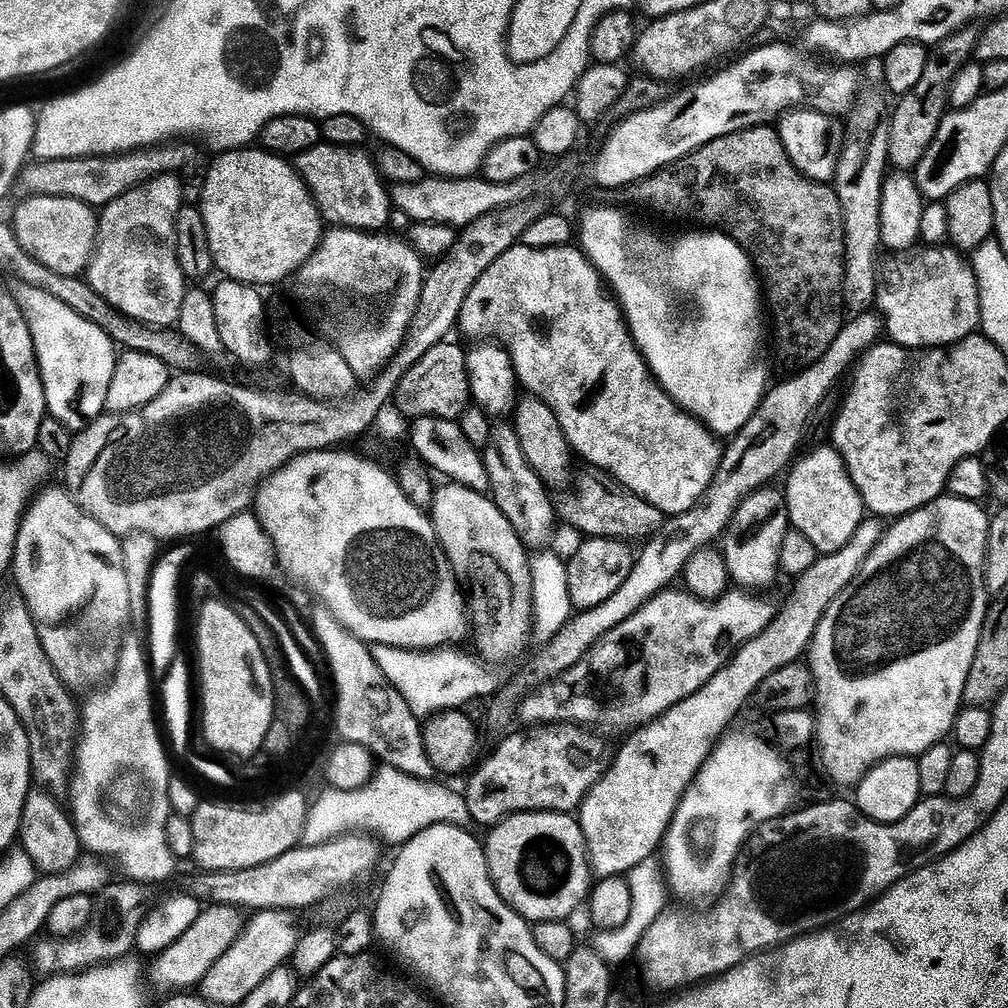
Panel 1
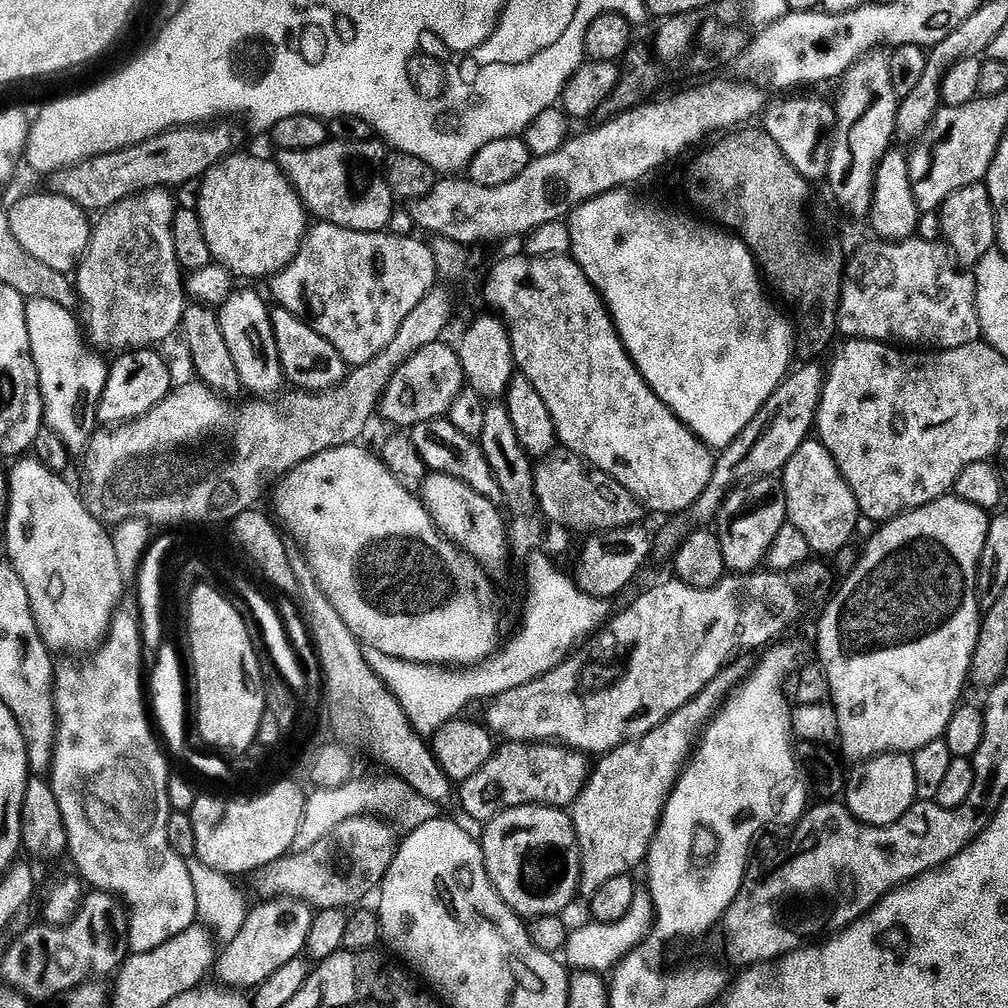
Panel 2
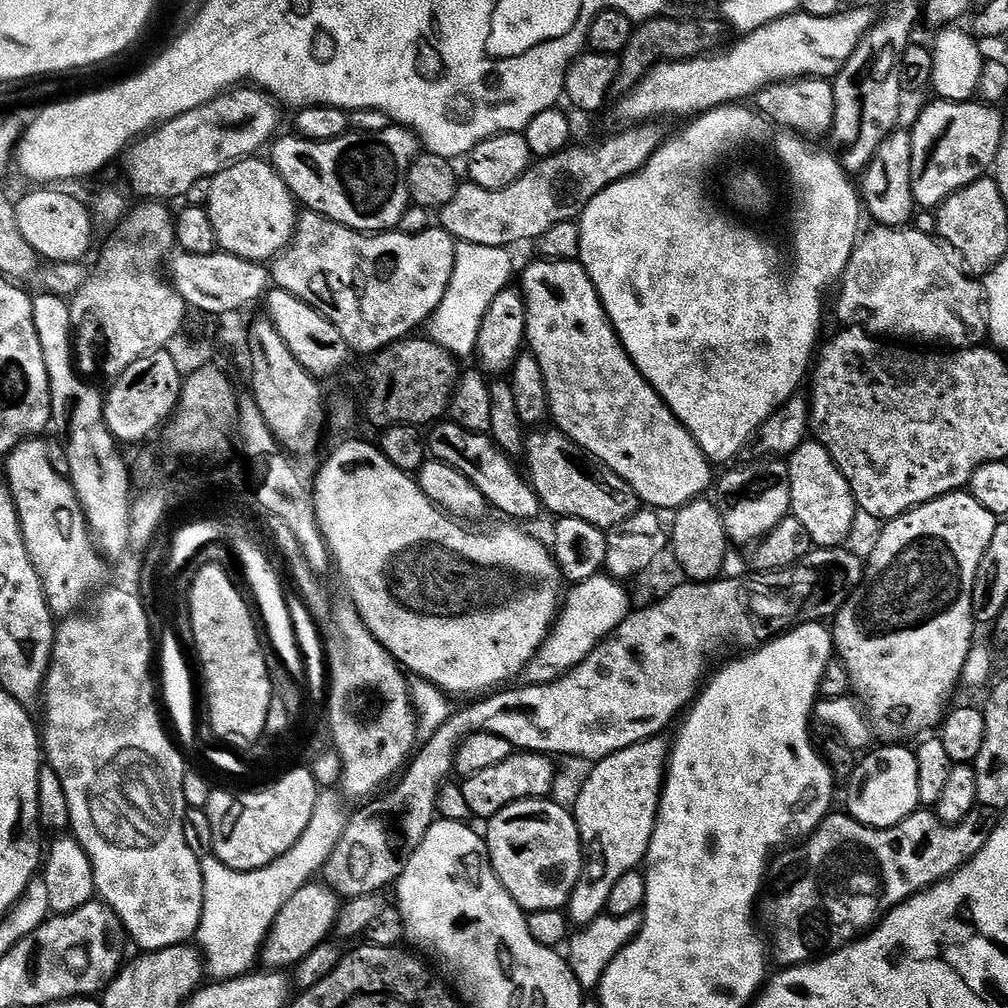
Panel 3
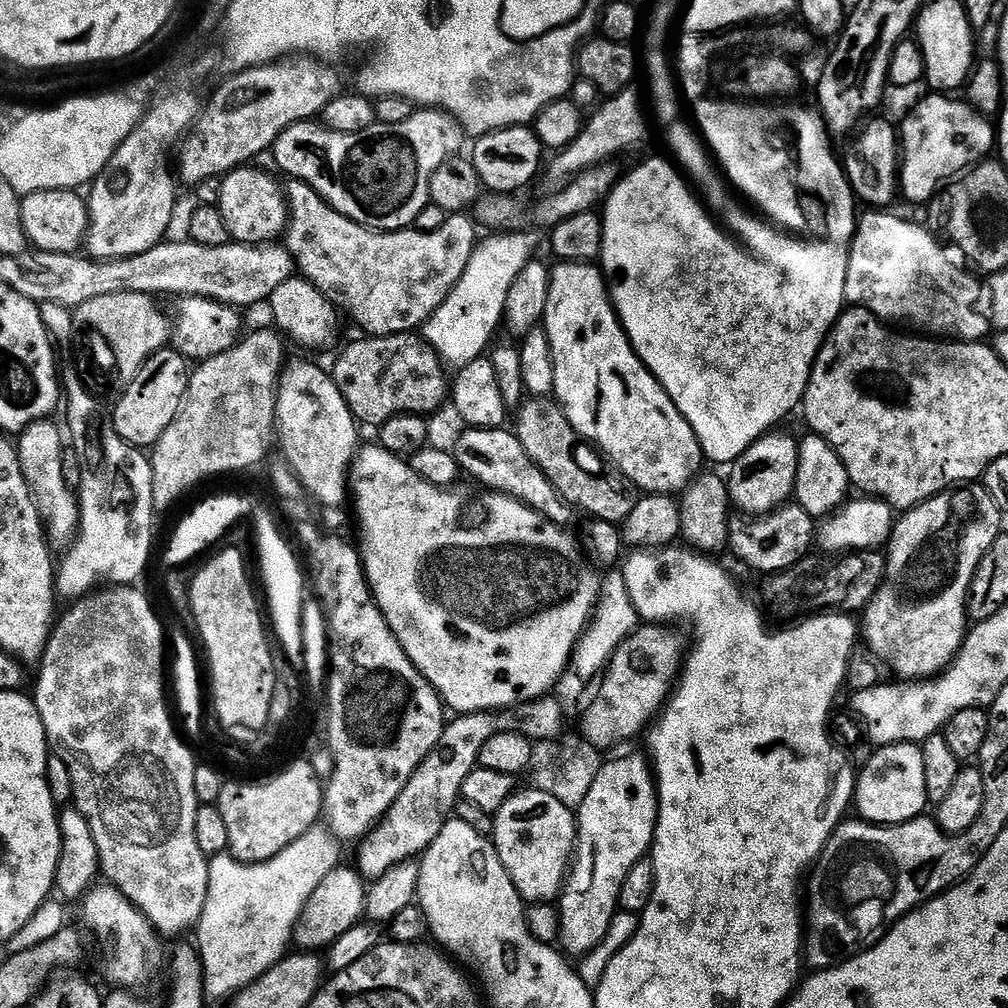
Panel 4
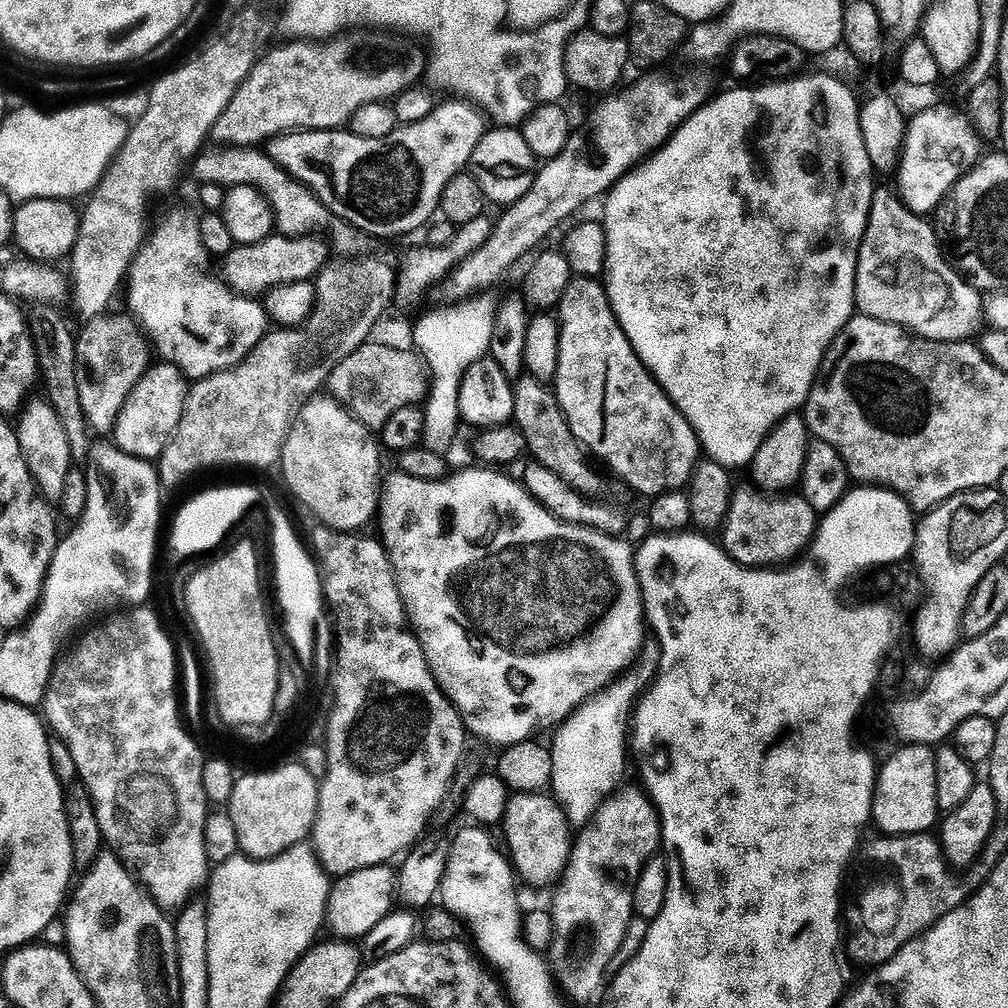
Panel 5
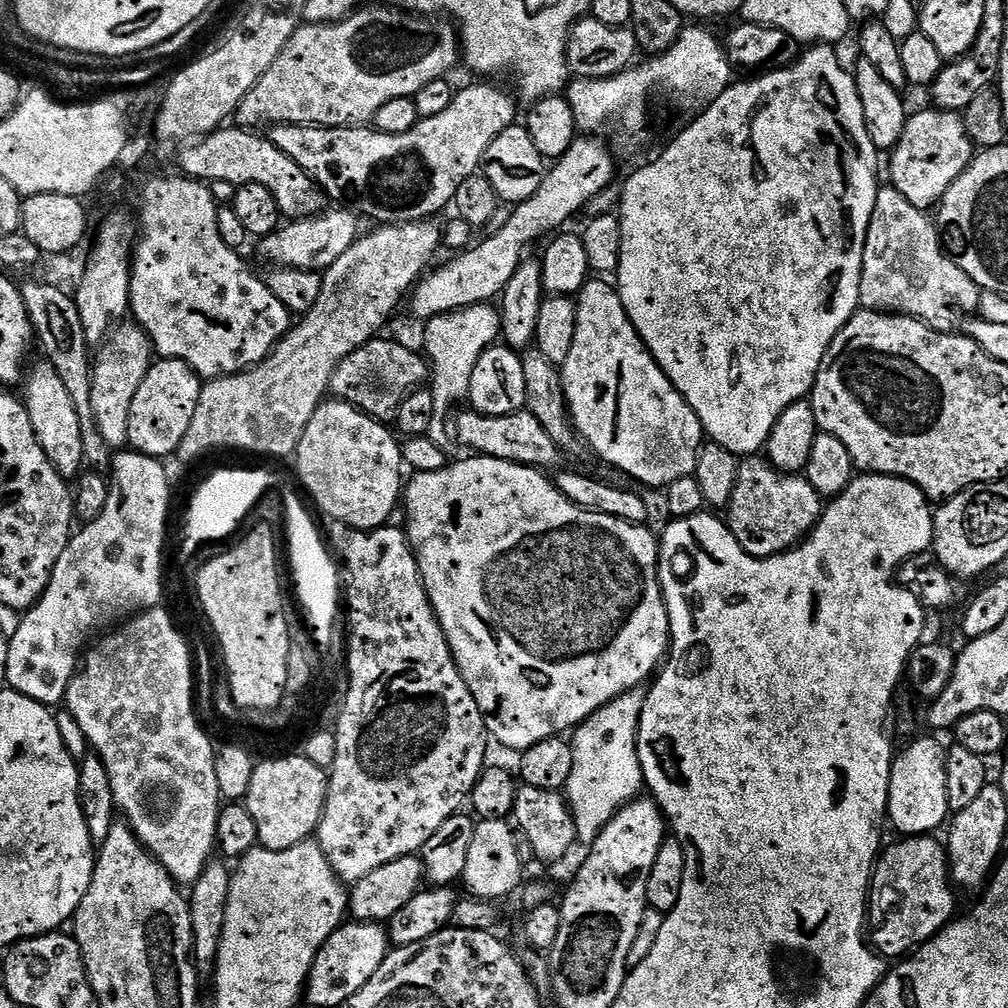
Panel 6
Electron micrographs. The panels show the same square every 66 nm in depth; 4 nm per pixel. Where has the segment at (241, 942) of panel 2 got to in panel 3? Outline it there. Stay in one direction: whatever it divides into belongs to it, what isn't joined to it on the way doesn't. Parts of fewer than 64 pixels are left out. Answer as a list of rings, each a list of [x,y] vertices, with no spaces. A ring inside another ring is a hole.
[[[309,882],[302,890],[282,906],[278,918],[272,923],[268,938],[262,949],[262,964],[268,970],[292,970],[314,951],[319,944],[325,943],[333,935],[336,916],[341,905],[338,897],[329,887],[320,882]]]

